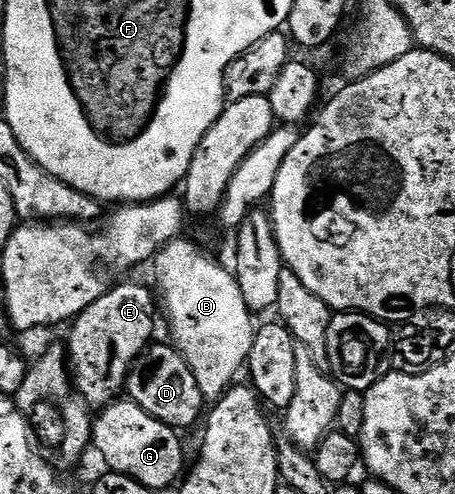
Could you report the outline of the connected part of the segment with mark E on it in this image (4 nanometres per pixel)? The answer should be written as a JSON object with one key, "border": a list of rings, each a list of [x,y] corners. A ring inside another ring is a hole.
{"border":[[[127,282],[116,283],[114,288],[110,288],[107,293],[101,298],[97,298],[97,302],[93,302],[84,310],[81,315],[76,316],[73,323],[70,325],[71,337],[65,340],[65,347],[67,349],[67,359],[69,361],[69,371],[71,373],[71,383],[75,385],[75,389],[83,396],[83,401],[92,409],[102,410],[108,404],[114,404],[116,400],[120,399],[121,393],[127,386],[127,371],[131,369],[131,363],[144,352],[152,343],[153,337],[151,335],[155,332],[155,304],[157,308],[157,300],[151,297],[151,292],[143,284],[123,284]]]}

